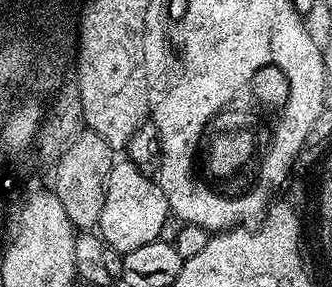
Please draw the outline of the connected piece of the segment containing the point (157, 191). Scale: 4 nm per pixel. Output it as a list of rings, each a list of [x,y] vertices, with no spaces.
[[[128,159],[116,162],[105,185],[103,215],[99,215],[97,229],[108,248],[122,255],[143,247],[146,243],[158,240],[165,229],[165,220],[170,220],[167,195],[158,187],[150,174],[143,172]]]

